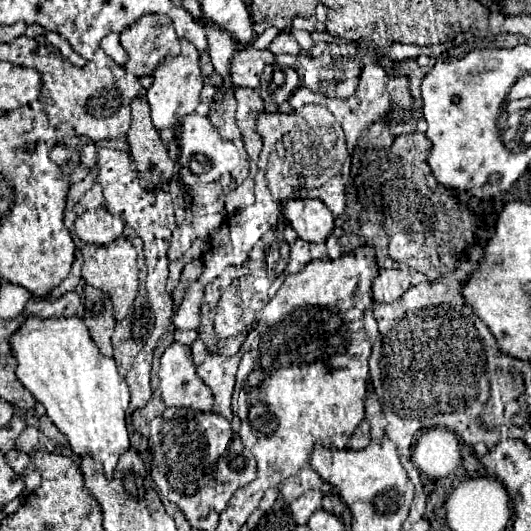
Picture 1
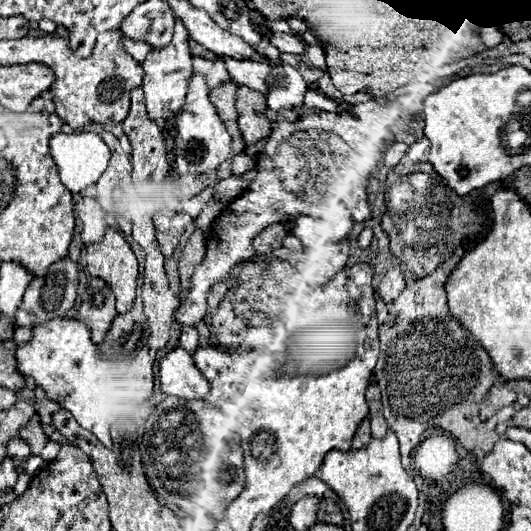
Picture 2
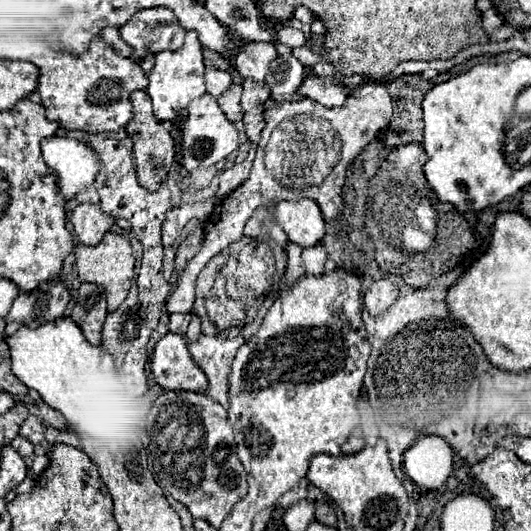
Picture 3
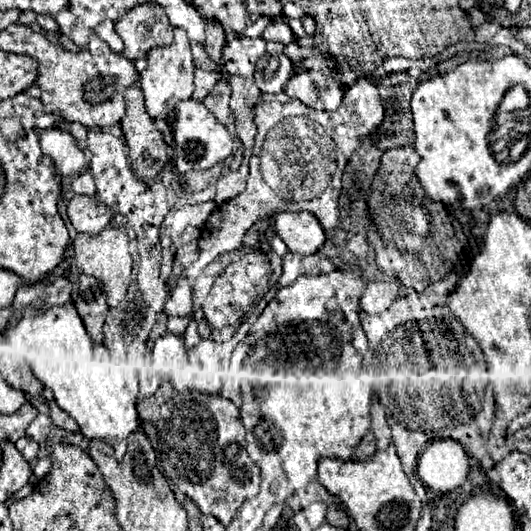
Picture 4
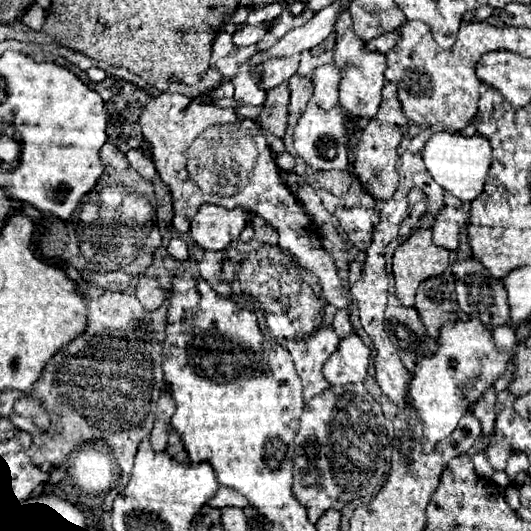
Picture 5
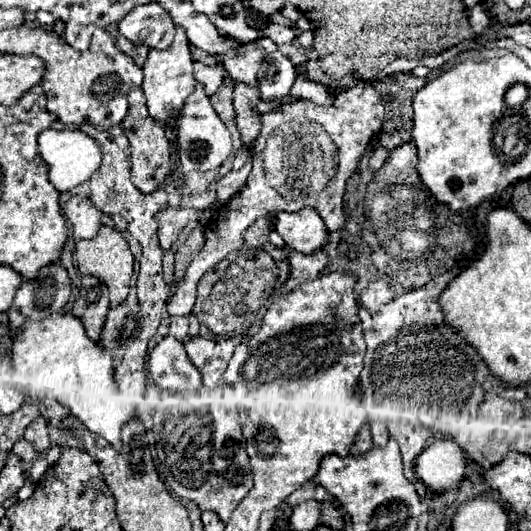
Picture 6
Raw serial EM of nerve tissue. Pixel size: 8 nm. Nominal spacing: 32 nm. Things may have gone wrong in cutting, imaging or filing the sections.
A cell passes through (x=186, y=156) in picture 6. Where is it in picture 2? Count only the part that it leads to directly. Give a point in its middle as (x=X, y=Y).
(x=201, y=141)

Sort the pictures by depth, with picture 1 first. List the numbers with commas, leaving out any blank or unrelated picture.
1, 4, 3, 6, 2, 5

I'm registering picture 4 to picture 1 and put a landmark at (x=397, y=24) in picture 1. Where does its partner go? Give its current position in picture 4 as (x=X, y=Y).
(x=387, y=37)

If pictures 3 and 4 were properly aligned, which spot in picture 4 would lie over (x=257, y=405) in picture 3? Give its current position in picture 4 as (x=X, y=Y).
(x=267, y=403)

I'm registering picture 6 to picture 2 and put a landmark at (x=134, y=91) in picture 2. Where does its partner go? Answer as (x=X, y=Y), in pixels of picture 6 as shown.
(x=133, y=91)

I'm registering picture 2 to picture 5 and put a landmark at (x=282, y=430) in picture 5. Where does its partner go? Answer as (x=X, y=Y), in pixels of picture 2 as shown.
(x=254, y=427)

